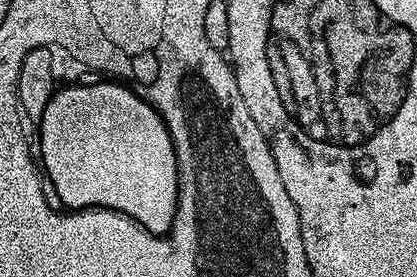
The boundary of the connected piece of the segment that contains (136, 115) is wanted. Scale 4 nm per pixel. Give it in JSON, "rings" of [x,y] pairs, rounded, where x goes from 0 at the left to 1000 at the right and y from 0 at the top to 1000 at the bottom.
{"rings":[[[247,296],[257,300],[199,300],[194,307],[175,307],[156,318],[149,310],[122,343],[120,365],[108,386],[98,430],[91,433],[89,444],[89,458],[94,458],[94,531],[89,516],[89,545],[106,635],[110,639],[120,679],[125,668],[144,726],[163,744],[158,751],[242,747],[252,769],[261,769],[261,776],[283,776],[283,783],[295,783],[300,798],[338,798],[338,805],[357,812],[362,827],[372,827],[372,863],[405,863],[410,859],[410,845],[417,845],[417,805],[427,801],[427,729],[432,722],[432,697],[439,668],[432,650],[432,606],[436,592],[429,585],[424,509],[420,509],[415,491],[405,480],[400,444],[391,430],[391,419],[362,383],[350,354],[336,350],[336,357],[331,357],[331,350],[312,329],[317,318],[297,307],[293,296]]]}

